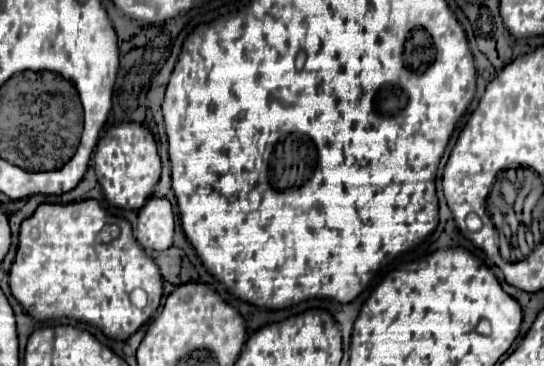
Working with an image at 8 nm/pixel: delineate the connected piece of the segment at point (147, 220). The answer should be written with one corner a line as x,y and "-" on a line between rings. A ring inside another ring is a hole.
151,197
139,211
137,241
143,249
165,251
173,245
175,217
167,199

